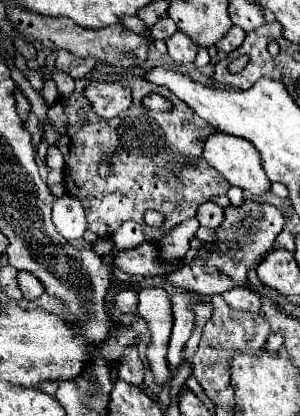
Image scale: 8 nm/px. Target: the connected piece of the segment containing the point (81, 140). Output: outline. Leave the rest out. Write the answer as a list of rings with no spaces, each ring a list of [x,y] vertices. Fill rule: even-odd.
[[[123,74],[123,76],[115,76],[123,86],[133,90],[133,104],[119,116],[105,120],[99,118],[93,108],[83,102],[83,80],[75,80],[75,90],[73,94],[67,96],[59,96],[59,100],[55,104],[49,106],[49,120],[53,122],[53,126],[59,132],[57,138],[57,148],[61,150],[63,158],[65,158],[65,188],[67,194],[73,194],[73,198],[79,198],[83,208],[85,208],[85,216],[87,216],[87,230],[97,234],[99,238],[111,238],[111,234],[127,220],[139,222],[143,226],[143,234],[147,240],[159,240],[163,238],[163,234],[167,234],[171,228],[175,228],[177,224],[185,222],[187,218],[193,218],[197,214],[199,204],[213,200],[215,196],[227,194],[229,190],[229,182],[215,170],[211,168],[205,158],[203,158],[203,144],[205,140],[215,132],[211,130],[211,126],[207,126],[207,122],[203,122],[203,118],[199,118],[197,114],[193,114],[179,98],[175,98],[167,88],[163,86],[155,86],[151,82],[145,82],[141,76],[133,76],[133,74]],[[149,94],[161,94],[165,96],[173,108],[167,112],[157,112],[157,110],[147,110],[143,108],[143,98]],[[85,110],[89,124],[81,124],[81,120],[77,118],[77,112]],[[109,160],[111,164],[111,174],[107,178],[101,178],[97,168],[101,162]],[[145,210],[161,210],[161,214],[165,216],[165,224],[161,226],[163,234],[157,234],[157,228],[149,228],[143,222],[143,214]]]

